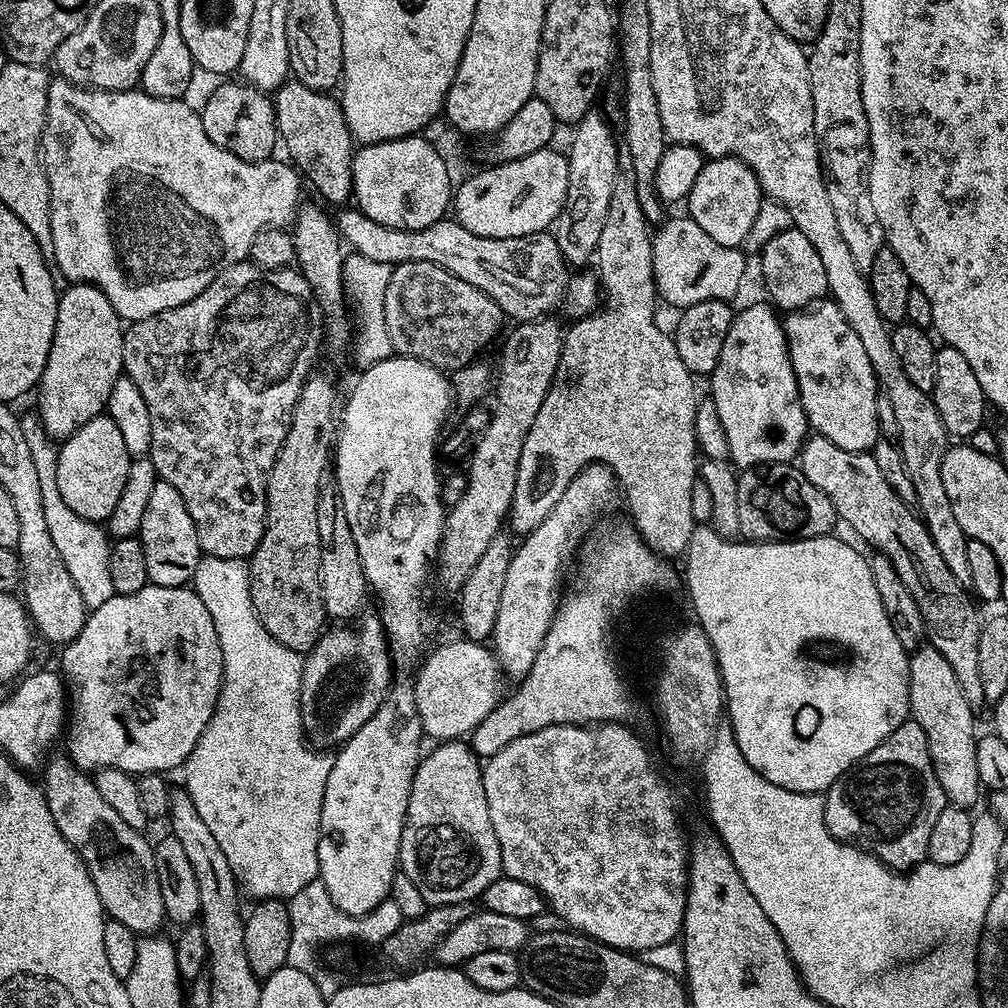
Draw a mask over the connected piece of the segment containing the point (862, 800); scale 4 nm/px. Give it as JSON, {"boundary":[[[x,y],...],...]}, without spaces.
{"boundary":[[[911,718],[900,724],[898,730],[890,733],[881,744],[874,746],[866,758],[862,758],[851,770],[836,779],[824,796],[824,817],[830,834],[834,834],[836,840],[871,852],[893,870],[911,870],[928,860],[934,822],[947,807],[948,796],[942,790],[932,765],[926,730],[922,730],[922,726],[918,726],[918,722]]]}

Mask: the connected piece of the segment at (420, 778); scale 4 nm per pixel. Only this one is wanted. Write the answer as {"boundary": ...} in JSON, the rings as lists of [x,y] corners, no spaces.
{"boundary":[[[463,739],[445,740],[435,745],[436,749],[432,753],[425,755],[420,761],[420,765],[416,767],[414,774],[414,782],[410,790],[410,798],[408,799],[408,809],[406,810],[406,818],[404,819],[404,829],[402,830],[402,838],[400,839],[400,855],[398,857],[399,867],[408,875],[408,880],[414,887],[420,891],[420,896],[425,900],[425,905],[435,906],[437,904],[466,904],[483,897],[486,886],[490,886],[490,882],[494,882],[502,874],[502,854],[498,846],[498,838],[494,834],[494,822],[490,822],[490,806],[486,806],[486,786],[484,785],[484,769],[482,767],[481,757],[472,751],[471,743],[465,742]]]}

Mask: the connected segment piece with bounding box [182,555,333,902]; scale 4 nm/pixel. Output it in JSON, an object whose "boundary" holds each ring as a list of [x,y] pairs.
{"boundary":[[[201,555],[190,584],[198,594],[198,598],[202,598],[206,610],[210,610],[210,618],[214,618],[214,630],[218,630],[218,646],[222,646],[224,681],[220,684],[216,709],[206,726],[206,730],[202,730],[202,738],[198,738],[194,750],[182,765],[182,773],[184,772],[183,787],[190,794],[195,808],[198,809],[198,814],[202,814],[202,822],[206,822],[206,826],[210,830],[210,834],[214,834],[218,846],[222,846],[222,854],[226,854],[226,862],[230,862],[230,870],[234,870],[237,885],[245,893],[248,891],[253,896],[252,900],[256,902],[268,899],[287,901],[289,897],[296,895],[298,890],[302,890],[308,882],[319,877],[320,874],[318,838],[320,837],[320,819],[322,818],[322,798],[326,790],[326,778],[330,778],[333,762],[331,755],[320,754],[324,756],[315,756],[311,752],[313,749],[310,747],[309,741],[306,739],[302,714],[300,713],[304,656],[286,646],[282,646],[282,642],[275,640],[270,634],[270,630],[266,630],[266,626],[262,626],[262,622],[256,611],[252,609],[252,603],[250,602],[250,578],[248,577],[248,566],[244,560]]]}

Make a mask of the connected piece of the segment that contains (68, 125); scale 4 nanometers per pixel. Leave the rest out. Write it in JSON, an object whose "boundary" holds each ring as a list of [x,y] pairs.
{"boundary":[[[63,78],[53,79],[48,85],[48,109],[44,119],[44,135],[40,137],[40,151],[50,186],[50,230],[56,259],[54,267],[62,270],[65,281],[94,284],[100,288],[102,294],[110,298],[114,310],[124,322],[145,320],[162,310],[190,302],[190,298],[206,290],[206,286],[210,286],[210,282],[214,282],[222,270],[249,259],[248,251],[254,242],[254,234],[263,228],[287,229],[296,219],[297,209],[302,204],[302,176],[291,163],[283,159],[280,161],[279,158],[243,160],[230,154],[230,150],[222,150],[222,146],[214,146],[214,142],[206,138],[206,130],[202,130],[199,111],[184,103],[183,99],[164,100],[162,97],[148,96],[143,90],[107,92],[101,88],[82,88]]]}

